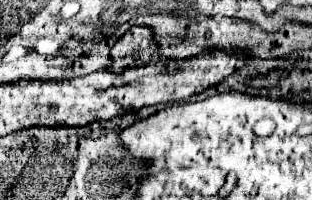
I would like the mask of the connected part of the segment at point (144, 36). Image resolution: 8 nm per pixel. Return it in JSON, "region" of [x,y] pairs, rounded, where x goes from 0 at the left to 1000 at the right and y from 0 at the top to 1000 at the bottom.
{"region":[[[420,130],[356,250],[356,340],[388,360],[407,330],[446,330],[471,310],[503,310],[516,220],[490,190],[478,130]]]}

